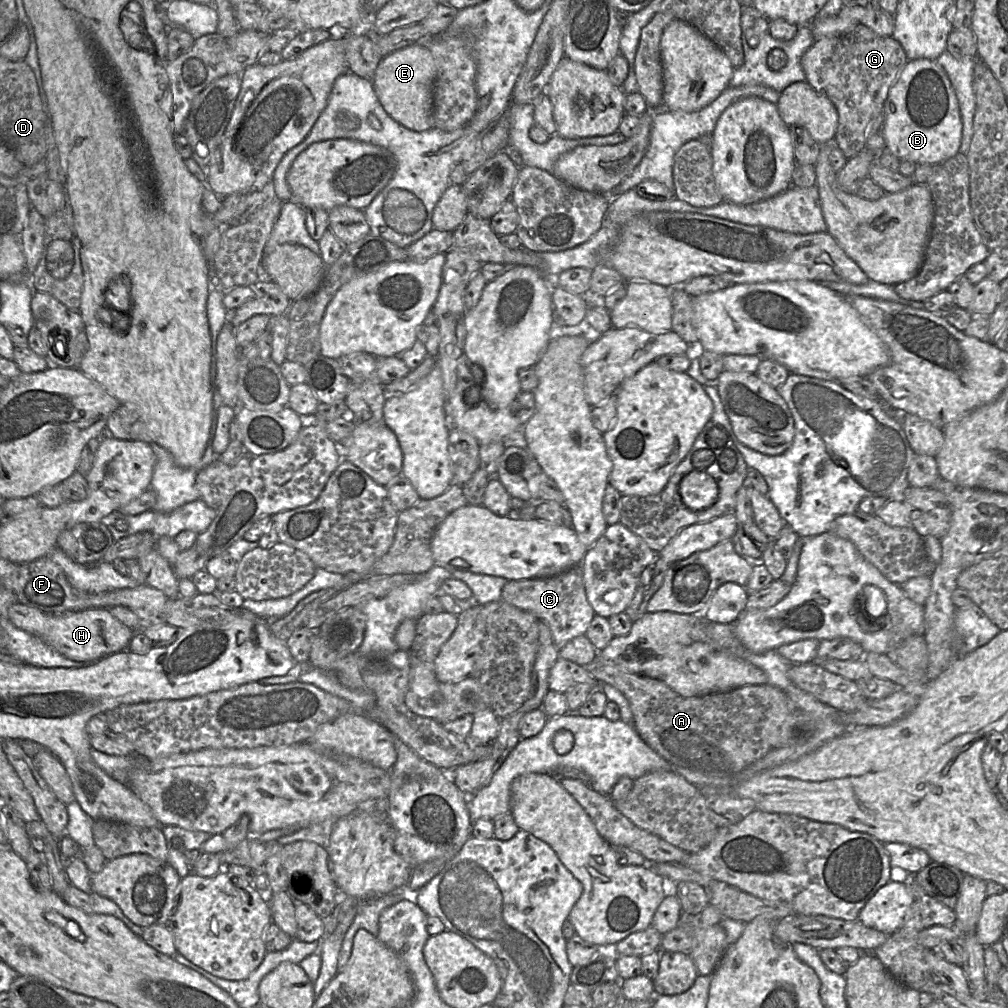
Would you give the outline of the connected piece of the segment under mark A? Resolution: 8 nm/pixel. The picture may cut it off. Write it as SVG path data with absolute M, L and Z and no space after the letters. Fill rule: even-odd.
M599 652L584 668L599 684L611 685L623 693L633 714L634 729L672 768L681 768L705 778L732 780L734 785L734 777L746 767L774 749L804 743L815 731L812 717L799 709L782 690L769 684L746 685L729 691L684 697L660 680L626 671L604 659Z

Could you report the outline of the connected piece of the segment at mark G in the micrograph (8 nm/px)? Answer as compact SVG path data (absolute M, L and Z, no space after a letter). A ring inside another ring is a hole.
M857 25L849 33L816 39L803 54L801 64L805 73L805 80L819 94L826 96L837 109L838 126L833 143L847 159L855 157L866 148L868 125L878 114L884 114L889 89L907 61L908 58L903 47L893 36L879 36L863 25Z

